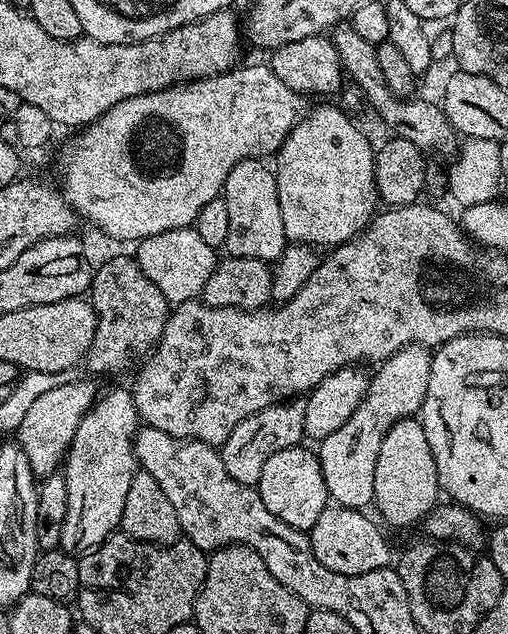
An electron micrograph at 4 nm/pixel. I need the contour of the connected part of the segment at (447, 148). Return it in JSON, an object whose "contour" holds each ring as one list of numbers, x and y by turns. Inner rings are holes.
{"contour":[[340,24,330,31,331,42,337,48,339,59,343,61,343,73,348,79,355,81,355,86,367,97,369,105,375,109,375,114,391,129,396,138,409,140,409,144,417,144,417,148,431,154,454,155,457,150,457,135,449,124,447,115,443,113,442,105,426,102,420,96,398,98,385,84,385,76,381,73,381,63,377,60,376,46,369,40,361,40,357,32,349,24]]}

